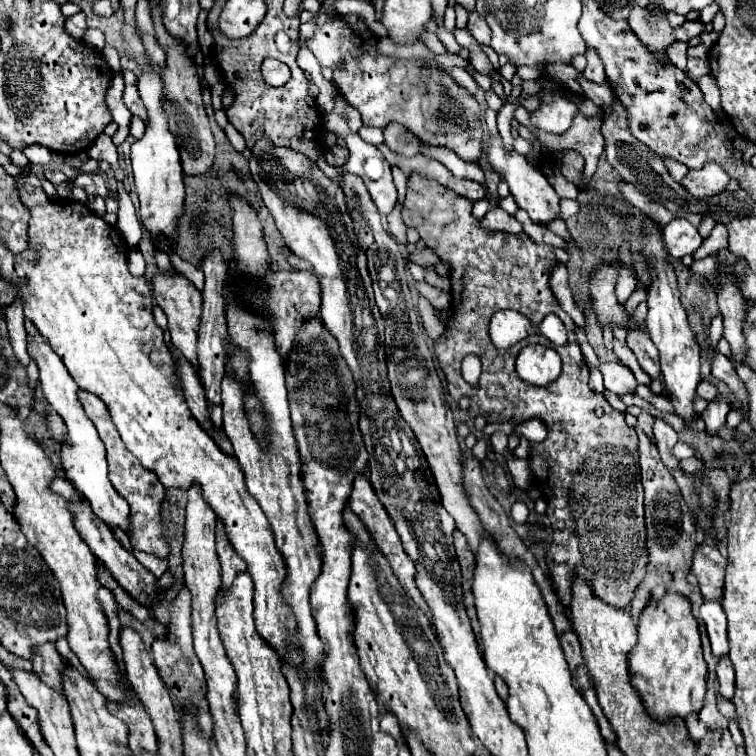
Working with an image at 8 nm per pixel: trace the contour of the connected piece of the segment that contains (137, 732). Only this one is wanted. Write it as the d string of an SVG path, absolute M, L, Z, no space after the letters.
M106 700L106 702L108 702L110 714L120 718L128 726L128 732L130 732L128 746L134 754L154 752L158 748L156 734L152 730L152 722L136 700L132 704L122 704L122 702L114 702L114 700Z

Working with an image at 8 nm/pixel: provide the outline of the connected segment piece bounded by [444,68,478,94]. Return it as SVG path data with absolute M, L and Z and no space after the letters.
M444 68L444 72L450 74L450 76L452 76L460 86L464 86L470 94L476 94L476 92L478 92L478 84L472 80L472 76L470 76L466 70L460 70L460 68L448 70L448 68Z

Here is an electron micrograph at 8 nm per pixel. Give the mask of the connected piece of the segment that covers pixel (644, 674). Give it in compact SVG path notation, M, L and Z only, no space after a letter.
M664 594L660 600L650 600L642 610L638 620L638 644L630 654L630 674L632 684L640 692L642 702L654 718L668 720L672 716L686 718L692 712L698 712L704 704L706 694L706 662L702 658L700 646L700 630L698 620L692 616L692 604L686 596L680 594Z

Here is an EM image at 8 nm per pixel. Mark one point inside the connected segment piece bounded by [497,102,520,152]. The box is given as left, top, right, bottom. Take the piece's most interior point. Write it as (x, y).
(504, 116)

